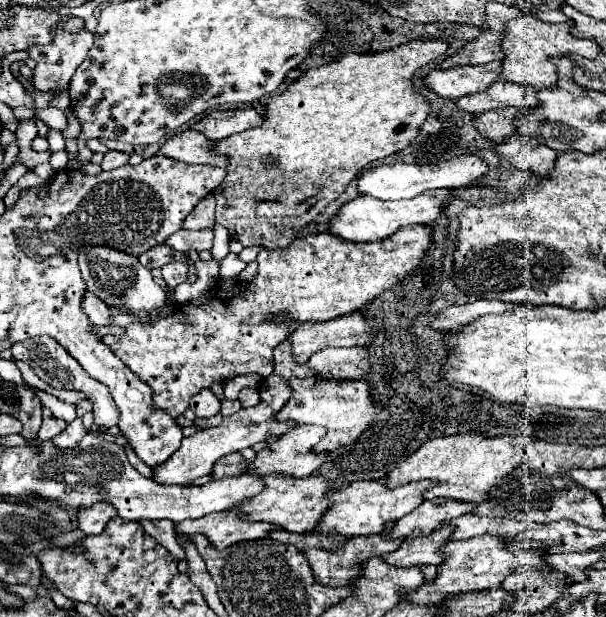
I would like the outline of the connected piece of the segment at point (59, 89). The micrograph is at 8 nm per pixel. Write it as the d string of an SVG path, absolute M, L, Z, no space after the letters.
M54 25L54 29L50 29L50 33L54 35L54 39L48 45L38 45L38 47L30 47L28 55L32 61L36 61L36 67L32 69L32 89L40 91L40 93L54 93L56 97L50 99L50 107L56 107L60 111L70 111L70 97L68 97L68 83L70 77L74 75L74 71L78 69L78 65L84 61L88 49L92 47L92 33L82 29L82 31L64 31L60 25Z

